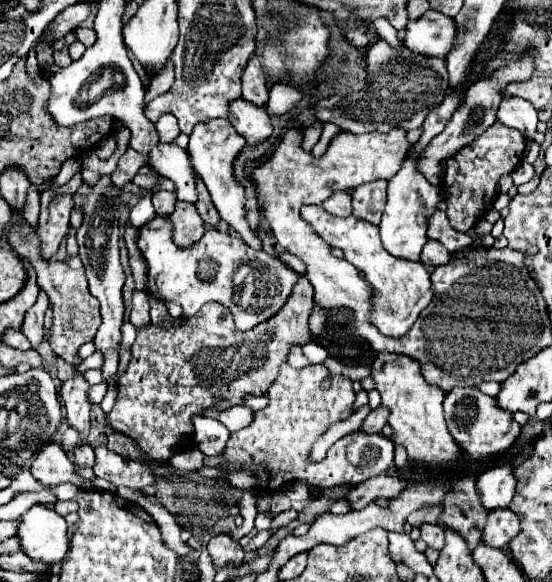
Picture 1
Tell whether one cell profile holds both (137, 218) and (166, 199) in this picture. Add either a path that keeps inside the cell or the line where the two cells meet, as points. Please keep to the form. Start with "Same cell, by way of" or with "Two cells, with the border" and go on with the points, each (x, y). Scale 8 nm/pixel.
Two cells, with the border (154, 191), (154, 194), (152, 195), (152, 205), (154, 205), (156, 209), (157, 216)

